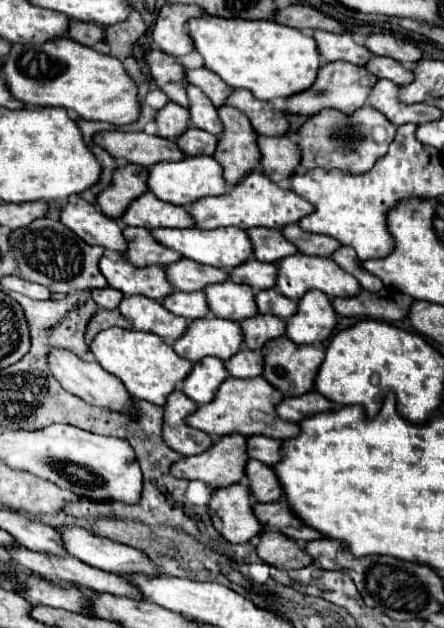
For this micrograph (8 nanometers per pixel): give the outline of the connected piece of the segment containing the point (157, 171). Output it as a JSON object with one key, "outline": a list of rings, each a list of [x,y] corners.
{"outline":[[[194,155],[184,157],[180,161],[168,161],[168,163],[156,163],[148,169],[148,191],[152,191],[158,199],[168,201],[172,205],[188,205],[200,197],[208,195],[224,195],[226,183],[220,171],[220,165],[214,157],[208,155]]]}

